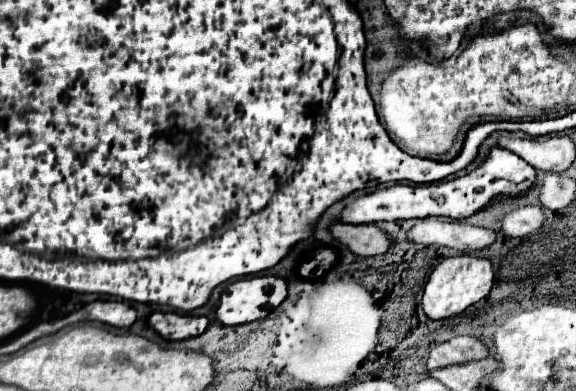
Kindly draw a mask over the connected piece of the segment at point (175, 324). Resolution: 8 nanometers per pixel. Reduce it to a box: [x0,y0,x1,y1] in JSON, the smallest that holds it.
[148,313,208,341]

